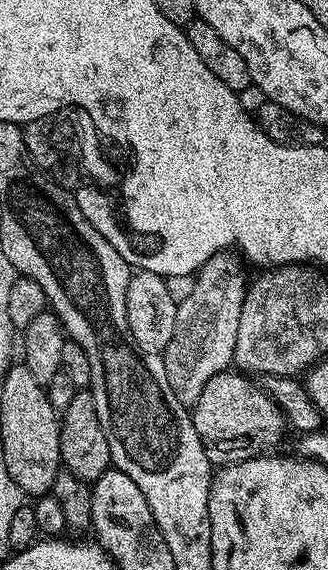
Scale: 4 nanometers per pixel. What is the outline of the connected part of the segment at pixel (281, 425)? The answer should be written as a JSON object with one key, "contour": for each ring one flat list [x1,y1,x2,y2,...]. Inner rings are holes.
{"contour":[[227,369,211,376,203,392,199,392,199,400,191,407,195,432,203,444,205,455,217,468,264,455,273,448,268,446,275,445,287,431,287,419,280,404,252,377,241,372,233,373,232,369]]}

